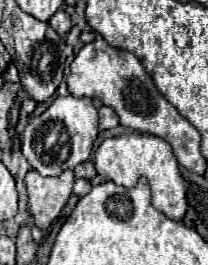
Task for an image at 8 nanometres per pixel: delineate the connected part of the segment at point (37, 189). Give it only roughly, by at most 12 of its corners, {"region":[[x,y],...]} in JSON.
{"region":[[28,171],[34,225],[46,231],[72,195],[74,175]]}

